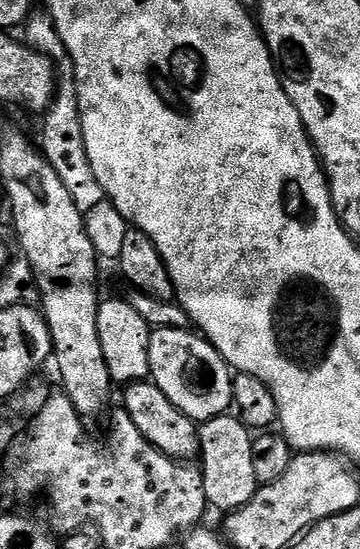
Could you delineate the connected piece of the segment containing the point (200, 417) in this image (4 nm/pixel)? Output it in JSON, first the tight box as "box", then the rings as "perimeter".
{"box":[150,329,233,423],"perimeter":[[[155,329],[150,337],[150,379],[186,417],[205,423],[233,406],[232,376],[228,363],[203,335],[189,329]]]}

